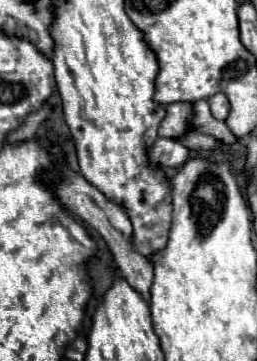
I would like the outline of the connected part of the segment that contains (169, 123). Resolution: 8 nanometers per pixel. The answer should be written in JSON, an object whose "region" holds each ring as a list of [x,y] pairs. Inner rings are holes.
{"region":[[[170,103],[166,105],[166,119],[162,121],[158,135],[180,139],[184,133],[188,133],[192,119],[194,119],[194,103]]]}

